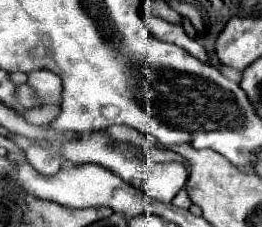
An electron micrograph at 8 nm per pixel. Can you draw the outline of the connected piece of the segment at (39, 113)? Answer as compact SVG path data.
M33 107L31 111L25 111L21 117L23 117L27 123L33 123L33 125L47 125L47 123L51 123L57 115L59 115L59 109Z

